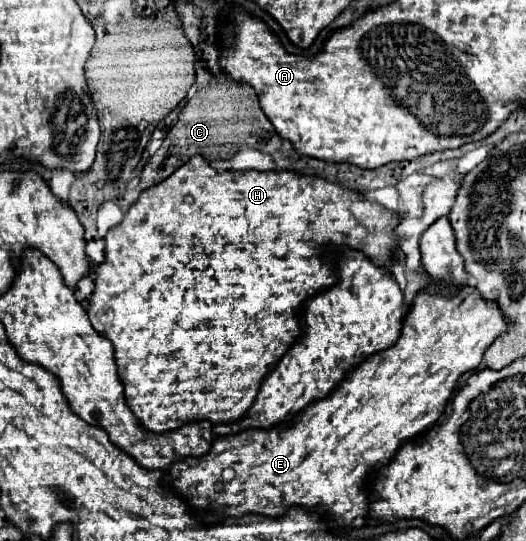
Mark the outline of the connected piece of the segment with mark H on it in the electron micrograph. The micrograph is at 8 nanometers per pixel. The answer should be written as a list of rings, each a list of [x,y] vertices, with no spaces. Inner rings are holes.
[[[201,155],[191,157],[165,181],[145,189],[139,195],[139,199],[131,205],[131,209],[125,213],[123,221],[107,231],[103,239],[105,261],[95,267],[97,273],[95,291],[91,293],[91,299],[87,303],[87,313],[93,329],[99,335],[107,337],[115,347],[115,363],[119,379],[125,387],[125,401],[133,411],[133,415],[139,419],[139,423],[153,433],[165,433],[171,429],[179,429],[181,425],[191,421],[207,419],[215,425],[215,423],[231,423],[243,417],[251,407],[263,377],[277,365],[277,361],[301,335],[299,327],[301,305],[315,293],[335,283],[335,275],[331,269],[333,267],[331,257],[335,255],[335,251],[339,251],[345,243],[353,247],[357,245],[357,249],[369,255],[375,263],[387,265],[387,259],[391,257],[393,249],[399,243],[399,239],[393,233],[393,227],[397,223],[399,219],[393,211],[385,209],[383,205],[365,201],[355,191],[349,191],[337,183],[329,183],[321,177],[299,175],[293,171],[255,171],[255,169],[217,173],[215,169],[209,167],[209,163]]]

